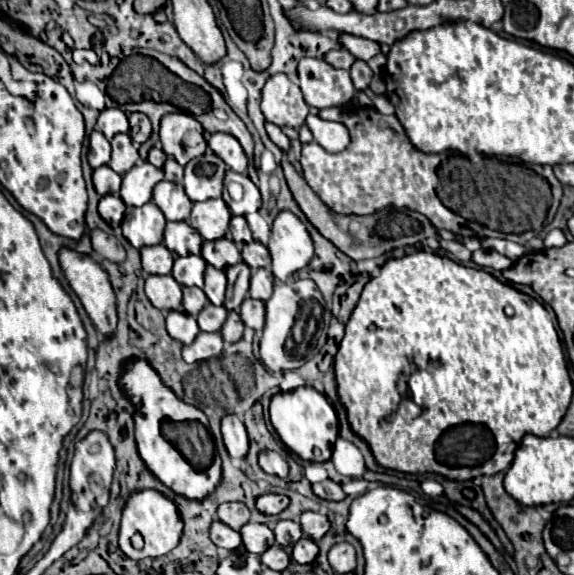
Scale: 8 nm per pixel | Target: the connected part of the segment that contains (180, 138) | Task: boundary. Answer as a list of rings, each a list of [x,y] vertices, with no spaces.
[[[184,112],[166,114],[162,118],[160,142],[164,146],[164,152],[182,166],[186,166],[194,158],[204,156],[206,152],[204,128],[196,118]]]

